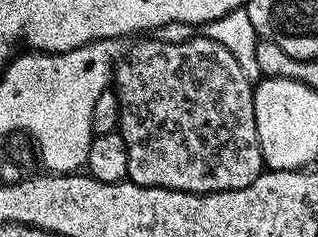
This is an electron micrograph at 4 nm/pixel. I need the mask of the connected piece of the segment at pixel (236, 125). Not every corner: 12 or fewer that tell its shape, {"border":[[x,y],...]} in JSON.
{"border":[[206,35],[120,56],[134,185],[264,172],[253,83]]}

